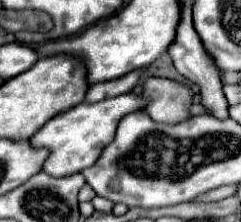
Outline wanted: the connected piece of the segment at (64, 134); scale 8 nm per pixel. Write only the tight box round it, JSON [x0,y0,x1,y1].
[31,94,145,178]

